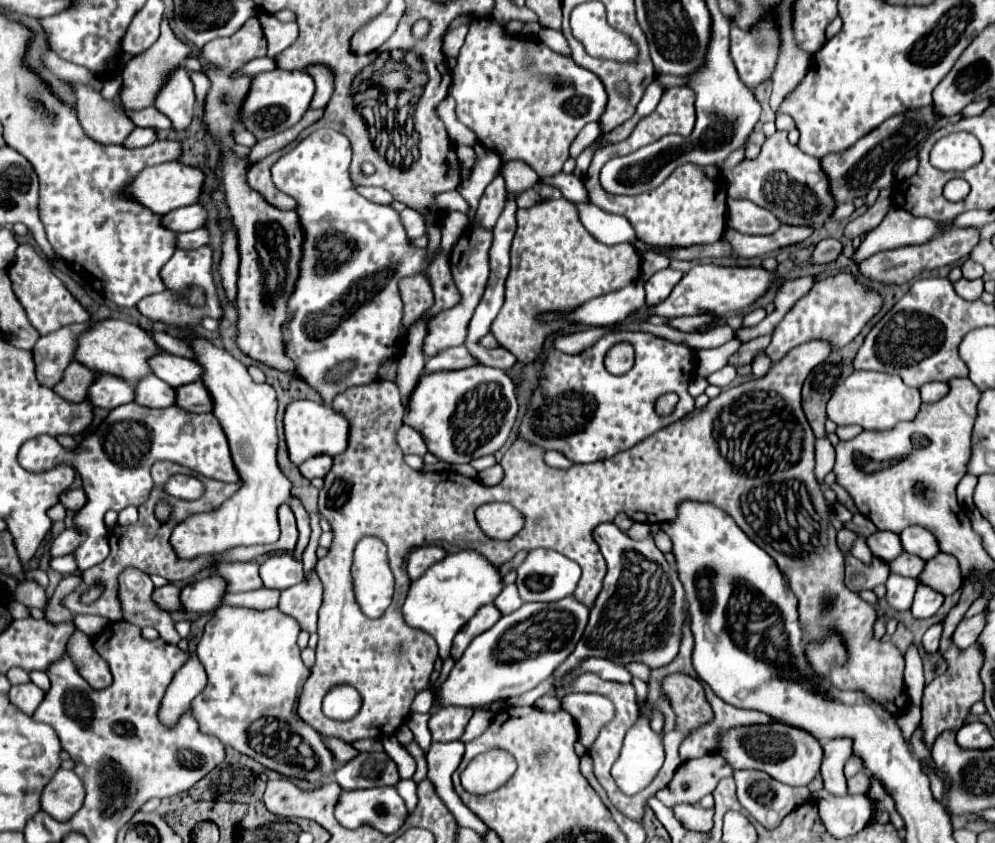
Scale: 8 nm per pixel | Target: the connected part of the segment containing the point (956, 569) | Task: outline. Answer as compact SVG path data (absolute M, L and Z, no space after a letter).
M936 554L936 558L928 560L924 570L920 572L918 578L920 584L932 586L932 590L940 594L954 594L962 586L962 574L960 566L956 564L956 558L950 554Z

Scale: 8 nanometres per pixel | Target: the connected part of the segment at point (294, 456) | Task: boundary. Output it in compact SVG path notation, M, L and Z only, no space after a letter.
M296 400L286 406L284 438L286 438L290 462L300 466L304 460L318 454L328 454L328 456L340 454L348 446L348 422L328 406L310 400Z

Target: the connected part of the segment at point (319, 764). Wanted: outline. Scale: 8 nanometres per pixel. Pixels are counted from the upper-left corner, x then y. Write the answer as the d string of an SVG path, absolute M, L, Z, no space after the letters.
M218 608L208 620L204 634L198 642L198 658L206 668L208 686L192 702L196 720L204 734L216 736L224 746L232 746L240 754L254 758L270 770L276 770L284 776L298 776L306 780L320 780L334 772L332 752L324 746L320 734L304 724L296 714L298 692L310 670L300 658L300 648L296 646L300 626L294 618L282 614L278 608L272 610L248 610L248 608Z

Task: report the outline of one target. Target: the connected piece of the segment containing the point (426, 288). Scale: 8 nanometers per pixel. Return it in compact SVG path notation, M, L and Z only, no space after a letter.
M416 274L412 278L400 280L400 296L404 302L402 324L409 327L420 314L424 314L432 306L432 286L424 274Z

